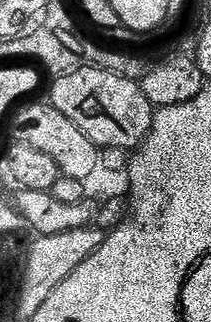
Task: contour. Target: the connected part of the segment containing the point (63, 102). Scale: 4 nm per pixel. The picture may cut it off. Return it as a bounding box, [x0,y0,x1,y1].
[49,66,156,150]

